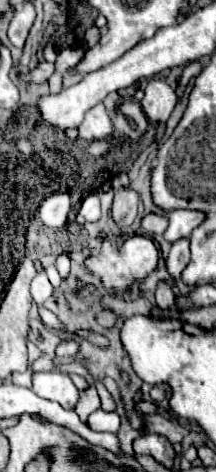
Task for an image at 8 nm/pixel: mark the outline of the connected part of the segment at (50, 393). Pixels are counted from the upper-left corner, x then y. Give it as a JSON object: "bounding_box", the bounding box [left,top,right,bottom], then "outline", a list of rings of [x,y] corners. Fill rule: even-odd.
{"bounding_box":[32,371,78,409],"outline":[[[46,371],[46,373],[34,373],[32,377],[32,391],[38,397],[58,401],[66,409],[74,409],[78,401],[78,389],[72,383],[68,375],[56,373],[56,371]]]}

